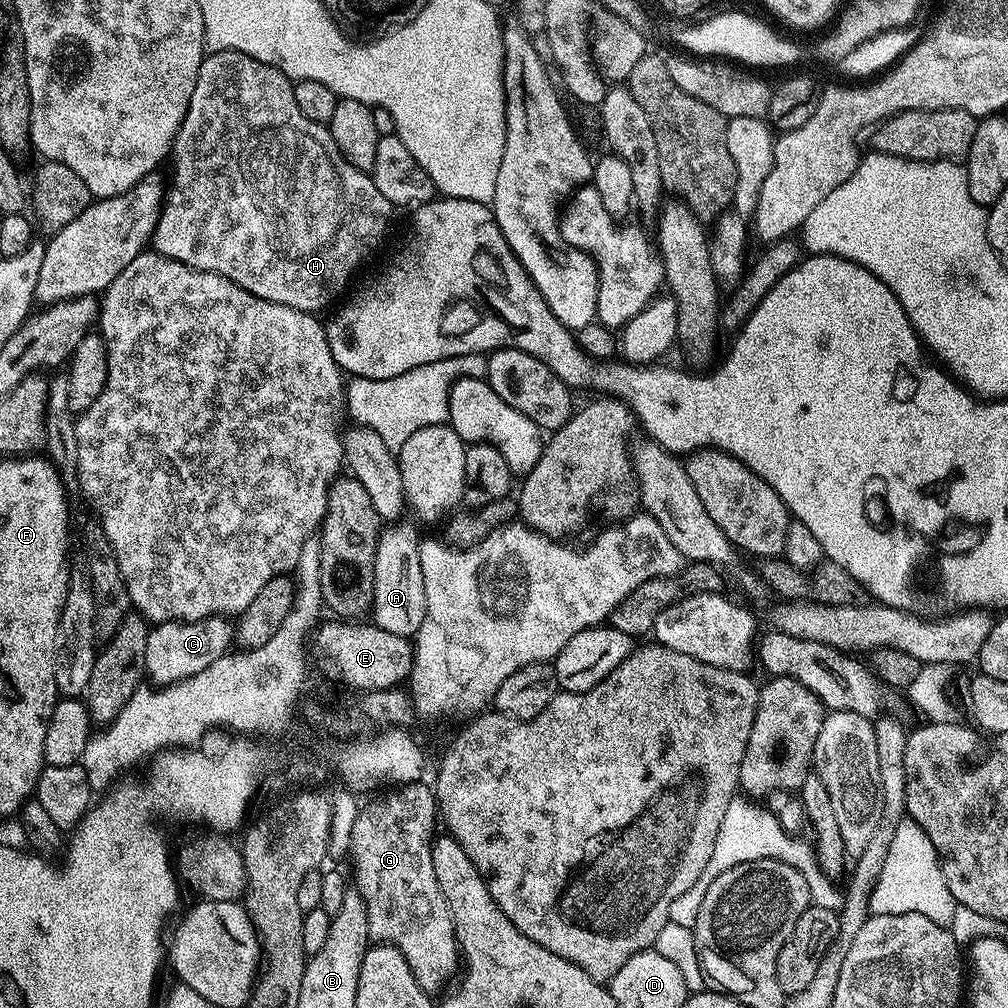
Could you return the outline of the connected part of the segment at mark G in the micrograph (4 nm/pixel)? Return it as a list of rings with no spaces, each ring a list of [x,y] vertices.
[[[424,782],[401,784],[359,809],[348,848],[356,879],[354,890],[366,906],[369,937],[397,948],[418,986],[429,994],[436,994],[458,972],[452,915],[438,878],[434,878],[432,842],[436,824],[438,828],[435,791]]]

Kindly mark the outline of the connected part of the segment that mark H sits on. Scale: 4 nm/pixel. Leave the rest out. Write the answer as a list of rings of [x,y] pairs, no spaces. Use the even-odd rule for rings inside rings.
[[[213,52],[205,55],[202,66],[198,70],[198,82],[194,82],[194,94],[190,94],[190,102],[188,103],[188,113],[182,122],[182,126],[176,131],[176,136],[172,140],[172,148],[170,151],[170,164],[172,160],[172,181],[169,179],[166,184],[166,195],[164,197],[164,206],[160,210],[160,217],[156,223],[156,229],[152,232],[150,241],[151,247],[159,252],[162,256],[168,256],[172,260],[182,262],[191,268],[197,268],[203,272],[213,272],[222,278],[226,278],[230,282],[234,282],[238,286],[242,286],[242,290],[246,290],[250,294],[254,294],[258,298],[266,298],[275,304],[282,306],[290,306],[294,310],[302,310],[303,312],[311,312],[320,314],[320,311],[331,302],[332,296],[336,296],[348,283],[352,280],[352,275],[360,268],[360,263],[363,262],[364,256],[368,256],[380,243],[384,240],[384,235],[388,232],[388,227],[392,224],[392,212],[394,206],[386,198],[382,198],[382,193],[379,192],[378,186],[374,186],[371,175],[365,169],[356,168],[353,164],[340,153],[338,146],[334,142],[332,133],[327,127],[318,122],[310,122],[310,118],[306,118],[306,114],[302,114],[302,110],[298,110],[298,102],[294,102],[294,90],[292,89],[293,81],[288,79],[286,74],[282,74],[282,70],[278,70],[272,64],[266,62],[258,62],[258,58],[250,58],[241,52]]]

